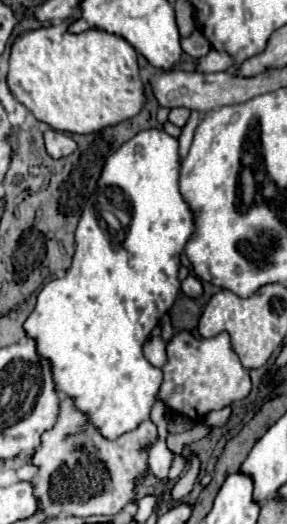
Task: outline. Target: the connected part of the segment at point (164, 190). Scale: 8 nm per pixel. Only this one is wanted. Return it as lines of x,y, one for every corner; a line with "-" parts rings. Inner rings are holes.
162,128
142,130
114,150
104,160
98,186
78,222
76,252
68,274
62,280
48,282
40,290
36,306
24,322
28,336
36,338
38,354
52,362
56,390
74,396
76,408
90,414
92,422
96,422
106,438
118,438
148,420
162,384
162,370
144,358
142,344
180,290
180,254
196,232
196,216
184,200
178,180
178,140
-
128,164
144,164
142,178
138,178
138,170
-
104,212
110,212
112,218
104,216

